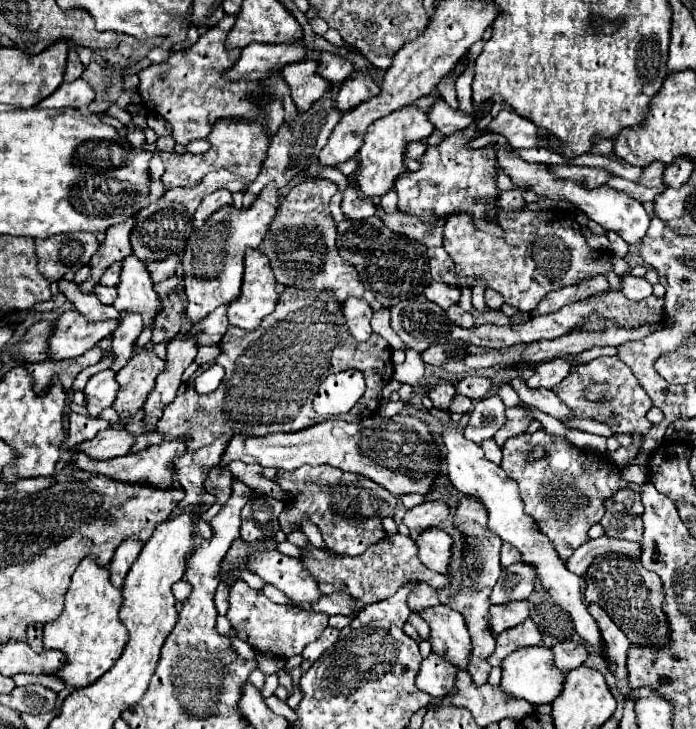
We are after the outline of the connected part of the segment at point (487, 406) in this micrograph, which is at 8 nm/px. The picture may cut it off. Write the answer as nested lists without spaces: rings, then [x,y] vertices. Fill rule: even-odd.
[[[492,394],[488,398],[480,398],[474,404],[474,410],[468,418],[468,426],[466,426],[466,438],[470,438],[472,442],[482,442],[486,438],[492,438],[506,422],[504,416],[504,402],[498,394]]]

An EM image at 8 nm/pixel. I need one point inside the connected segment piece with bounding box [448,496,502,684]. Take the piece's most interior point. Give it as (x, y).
(481, 548)

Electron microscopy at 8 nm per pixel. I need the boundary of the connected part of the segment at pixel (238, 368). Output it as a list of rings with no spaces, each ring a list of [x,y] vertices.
[[[286,286],[276,310],[256,330],[246,332],[230,326],[218,346],[220,356],[212,364],[220,364],[226,370],[218,390],[198,394],[190,380],[188,390],[182,394],[184,400],[166,404],[158,420],[158,430],[164,432],[164,440],[186,438],[188,450],[176,462],[178,482],[186,494],[180,508],[200,514],[216,502],[212,494],[204,492],[204,478],[220,462],[222,450],[234,434],[296,432],[314,426],[318,422],[318,414],[312,410],[312,400],[318,390],[316,382],[346,366],[358,366],[366,372],[366,402],[372,414],[380,406],[382,388],[394,374],[390,344],[380,334],[372,334],[366,342],[354,342],[346,326],[342,302],[334,298],[332,290],[318,292]]]

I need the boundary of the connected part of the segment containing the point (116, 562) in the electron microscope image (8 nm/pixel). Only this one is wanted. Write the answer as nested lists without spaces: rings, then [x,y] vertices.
[[[126,540],[126,542],[116,550],[116,554],[114,554],[114,558],[112,558],[110,566],[108,566],[108,568],[110,568],[110,578],[112,578],[114,584],[122,586],[122,582],[124,582],[128,570],[132,568],[134,560],[138,558],[142,546],[144,546],[144,544],[138,542],[138,540],[136,540],[136,542]]]

